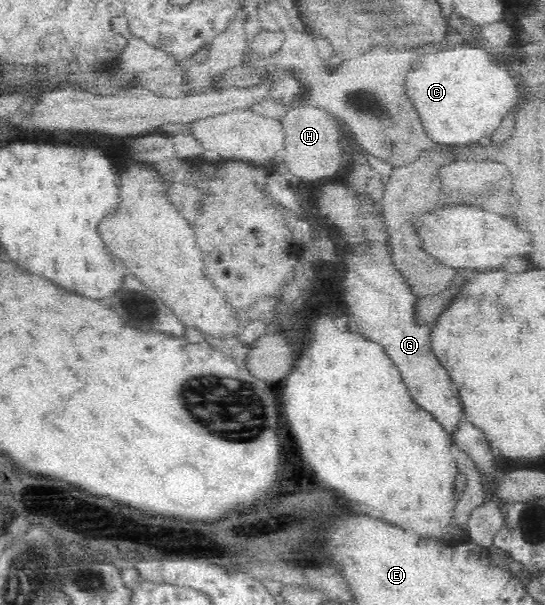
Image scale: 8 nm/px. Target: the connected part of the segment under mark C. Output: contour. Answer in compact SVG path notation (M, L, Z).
M464 44L463 49L447 49L419 57L405 83L405 93L419 113L427 135L441 145L473 143L489 137L507 111L517 107L521 92L509 71L493 63L485 49Z

